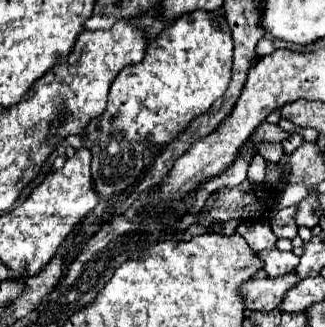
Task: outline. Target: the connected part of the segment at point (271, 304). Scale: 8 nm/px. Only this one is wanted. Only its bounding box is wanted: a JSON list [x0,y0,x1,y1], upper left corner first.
[242,273,300,311]

